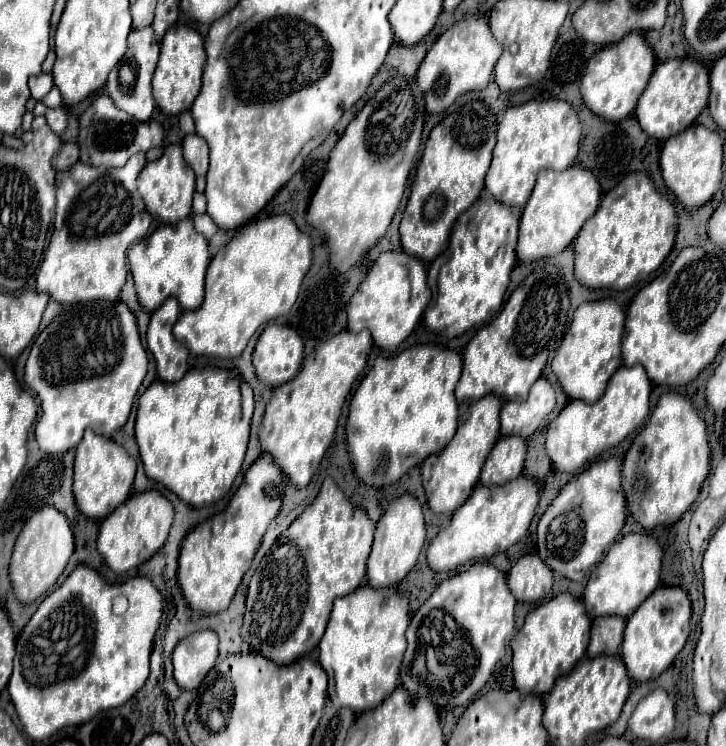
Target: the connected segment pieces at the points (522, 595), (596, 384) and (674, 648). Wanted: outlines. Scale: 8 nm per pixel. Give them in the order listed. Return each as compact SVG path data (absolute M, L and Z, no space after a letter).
M527 554L515 562L507 582L517 602L539 602L551 592L553 572L537 554Z
M597 300L597 302L583 302L575 314L573 322L553 356L551 368L563 386L565 394L575 400L597 402L603 396L603 390L621 366L621 338L623 338L623 324L625 324L625 310L615 300Z
M659 586L627 620L625 638L621 644L621 658L627 672L637 682L647 682L663 674L689 638L691 600L685 590L675 586Z

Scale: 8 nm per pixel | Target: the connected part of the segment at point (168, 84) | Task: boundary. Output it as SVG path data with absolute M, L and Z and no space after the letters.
M173 26L163 42L161 42L161 58L157 64L157 70L153 74L153 96L157 106L165 114L181 114L191 108L195 102L199 90L201 90L201 76L203 76L203 66L205 66L205 46L203 46L203 36L197 30L191 28L177 28Z

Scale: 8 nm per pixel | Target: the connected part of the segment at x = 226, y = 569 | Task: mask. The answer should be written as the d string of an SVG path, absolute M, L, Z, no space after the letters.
M263 454L247 470L239 490L229 502L229 508L215 518L193 528L181 544L177 582L191 608L193 618L219 614L231 604L243 574L263 540L263 534L281 508L283 472L271 456Z

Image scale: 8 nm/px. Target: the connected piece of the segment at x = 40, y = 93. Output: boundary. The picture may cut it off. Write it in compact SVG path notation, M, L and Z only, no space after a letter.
M41 72L41 74L29 78L29 90L31 90L31 96L35 100L41 100L51 88L53 88L53 76L51 74Z

